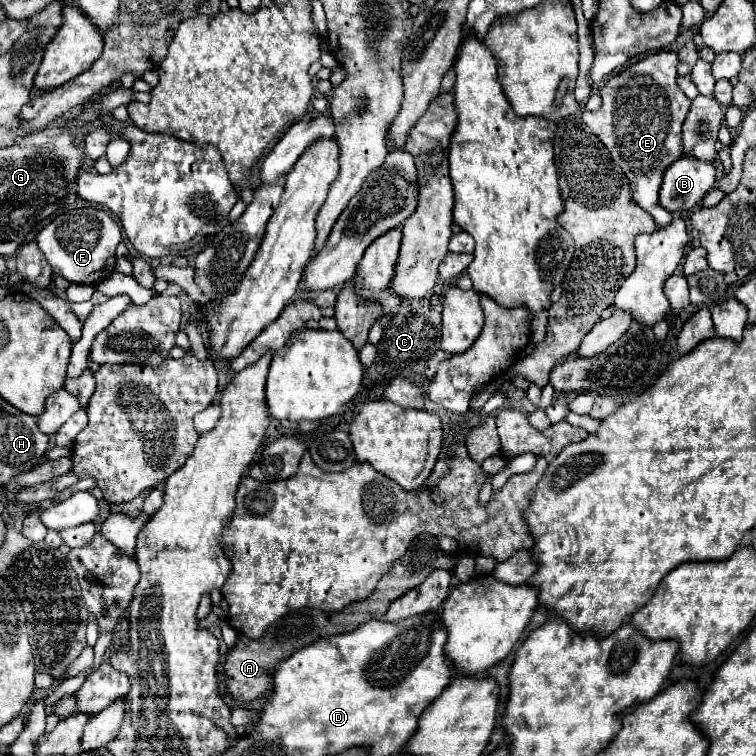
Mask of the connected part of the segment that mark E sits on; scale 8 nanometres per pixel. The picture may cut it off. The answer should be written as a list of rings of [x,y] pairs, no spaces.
[[[674,51],[650,53],[626,71],[608,79],[600,89],[602,107],[596,113],[584,111],[582,121],[608,147],[616,165],[626,173],[634,201],[646,209],[658,227],[672,223],[672,213],[664,211],[656,199],[666,167],[680,159],[682,121],[690,111],[690,101],[676,85],[678,55]]]

